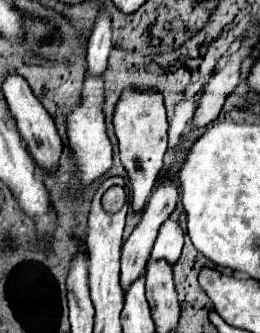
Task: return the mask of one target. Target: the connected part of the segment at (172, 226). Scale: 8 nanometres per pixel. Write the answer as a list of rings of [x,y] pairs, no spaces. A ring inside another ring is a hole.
[[[167,219],[159,229],[155,247],[151,251],[151,259],[165,259],[173,267],[177,263],[183,249],[183,231],[175,219]]]

